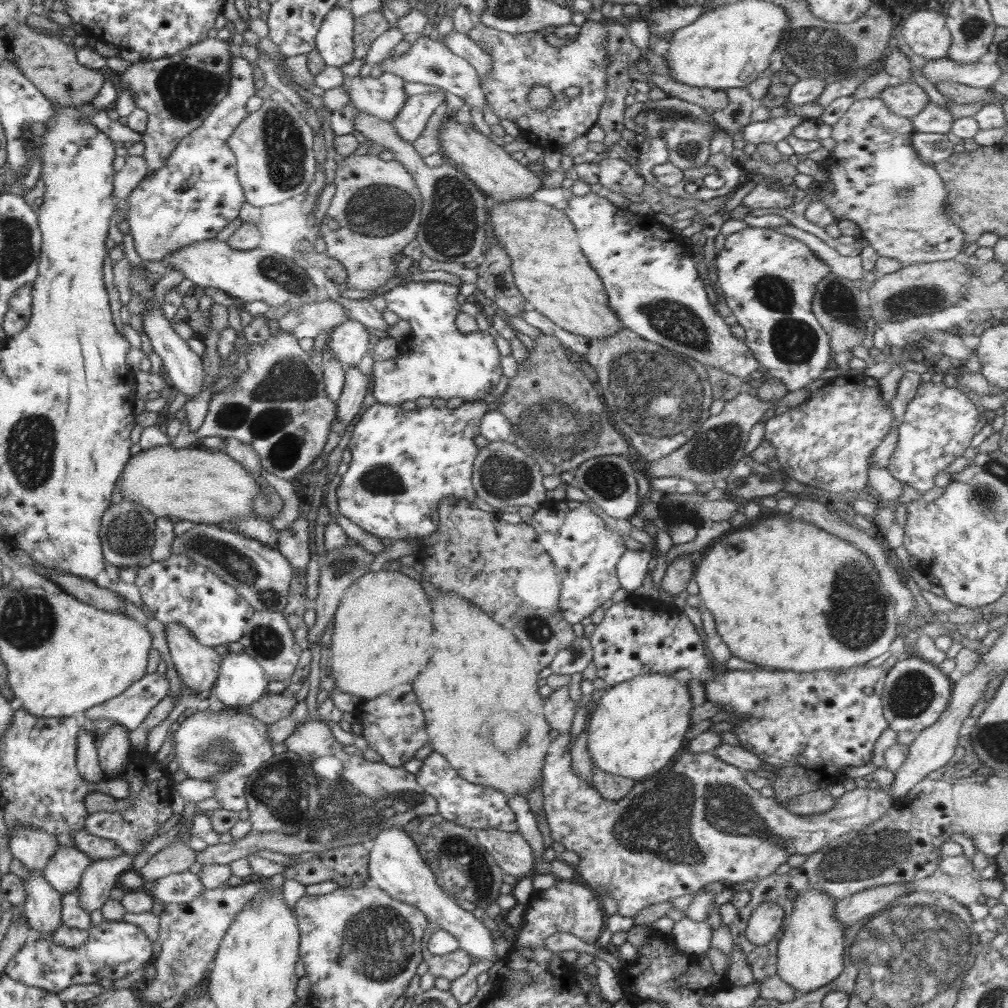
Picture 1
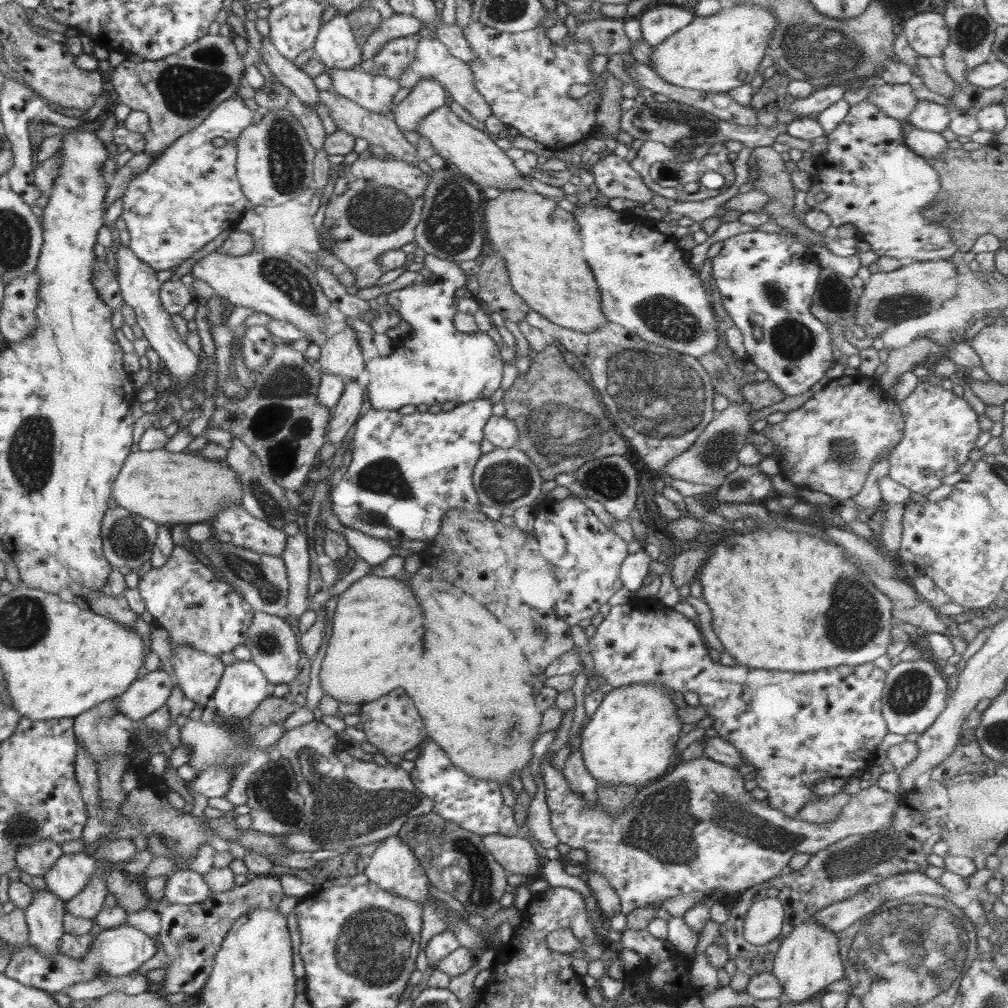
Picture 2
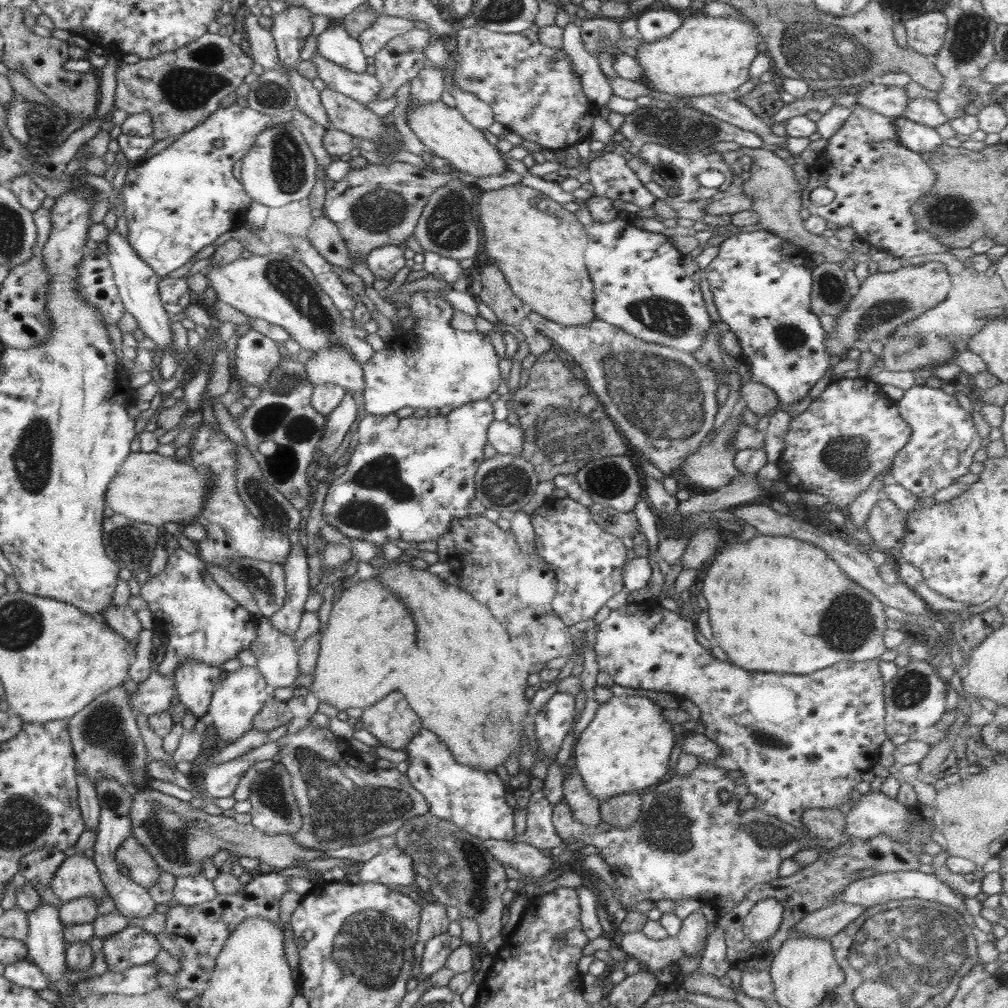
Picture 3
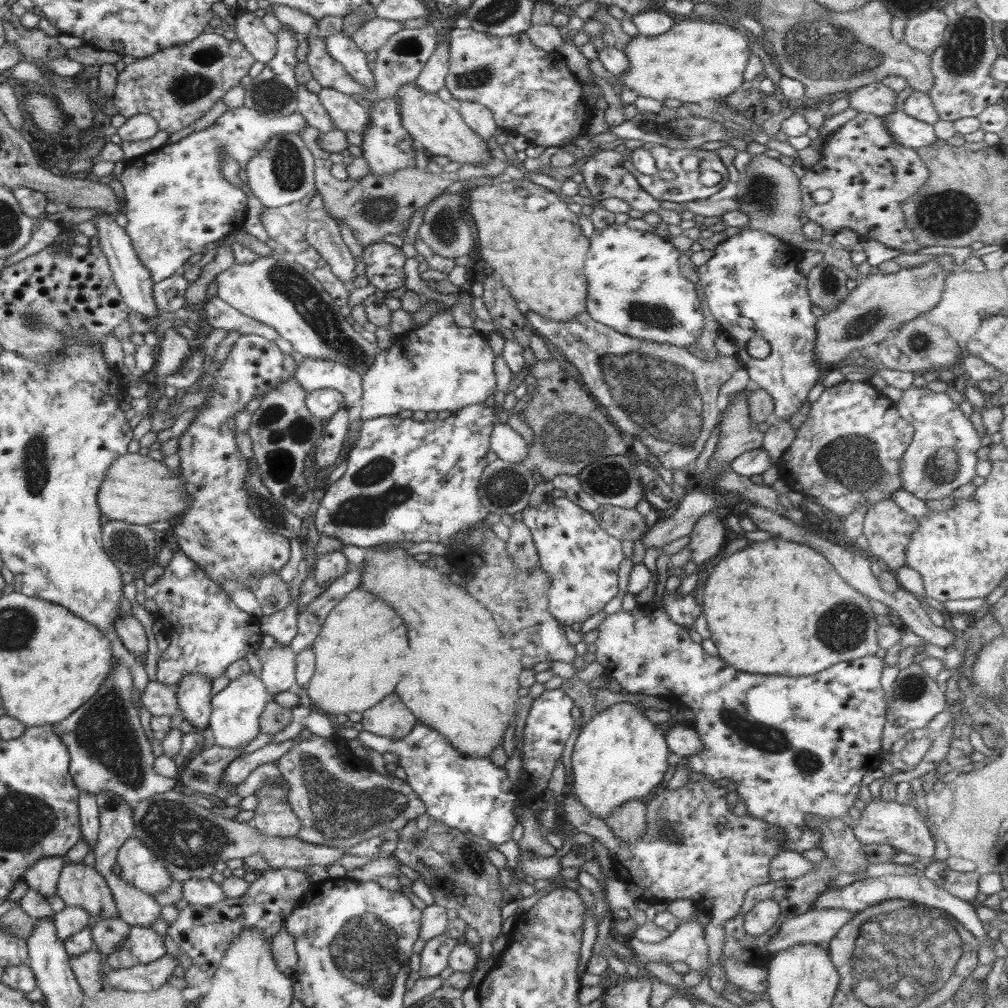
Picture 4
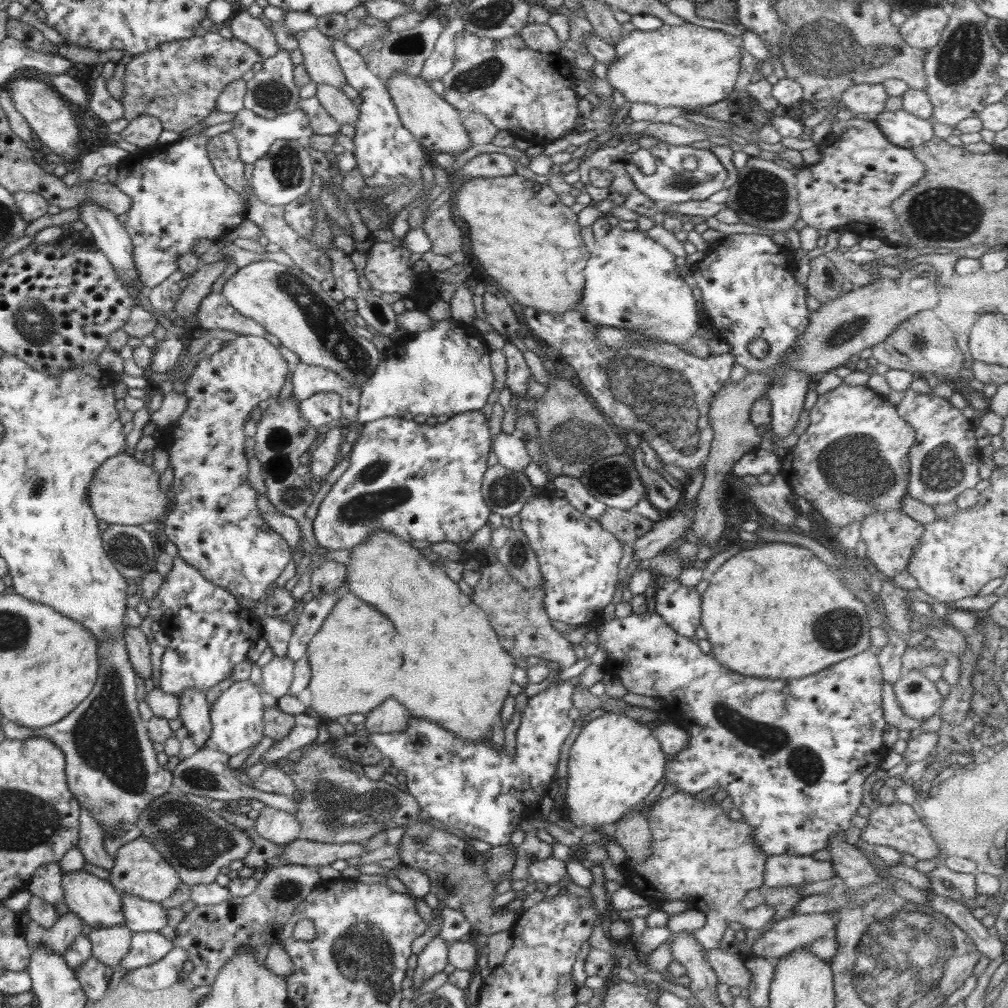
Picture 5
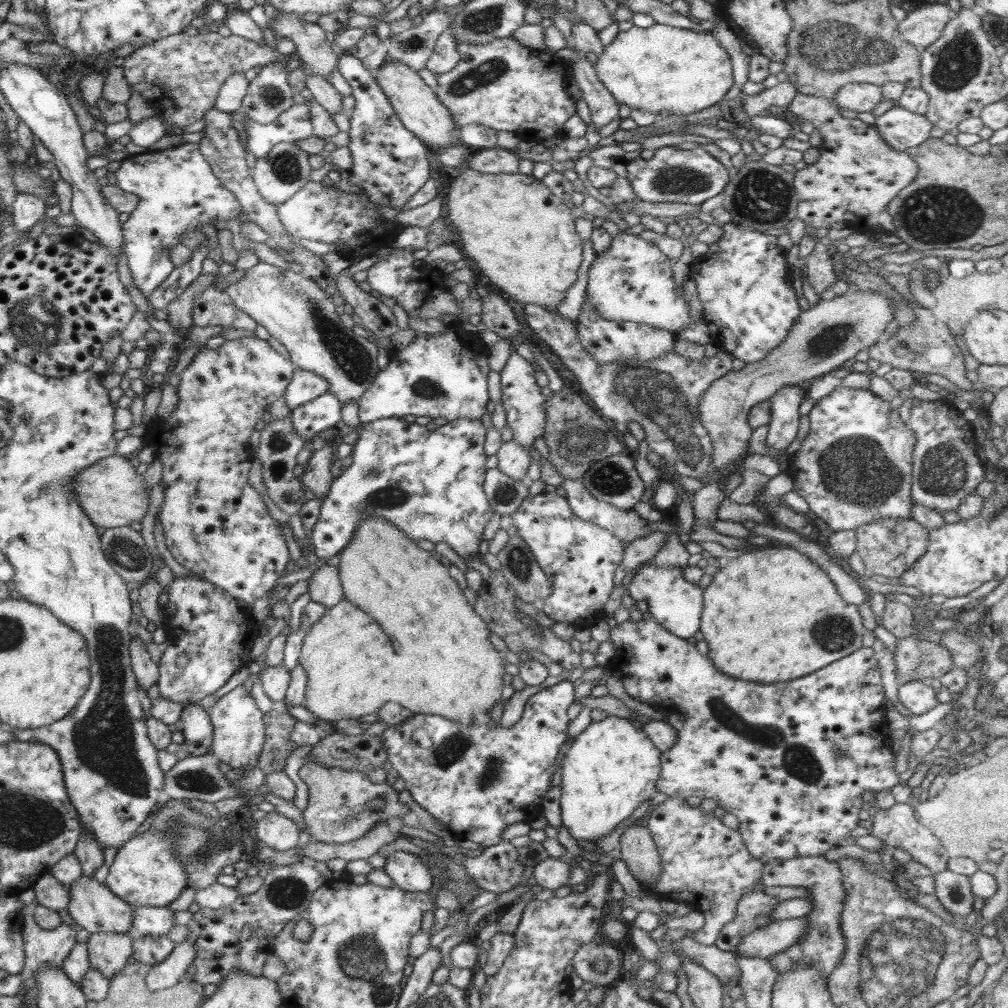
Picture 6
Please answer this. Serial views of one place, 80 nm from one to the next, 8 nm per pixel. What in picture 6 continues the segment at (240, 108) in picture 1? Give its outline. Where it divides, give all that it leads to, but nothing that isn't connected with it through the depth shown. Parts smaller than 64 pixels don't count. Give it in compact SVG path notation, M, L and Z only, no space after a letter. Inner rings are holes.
M308 103L292 105L270 124L254 122L243 114L241 120L248 134L246 151L259 159L280 142L294 143L310 138L313 134L310 109ZM182 144L175 148L160 151L149 151L138 154L128 155L122 160L122 164L118 170L115 170L116 182L118 187L126 192L135 194L138 198L138 206L130 212L130 217L122 224L124 237L124 250L126 253L126 260L128 260L128 268L130 268L134 286L142 292L142 294L149 298L164 282L165 278L173 271L175 267L171 261L169 248L177 245L180 236L186 230L194 230L202 223L211 223L213 220L227 220L239 219L240 210L242 210L238 199L228 190L217 178L213 175L212 169L207 160L204 160L202 153L200 153L200 145Z

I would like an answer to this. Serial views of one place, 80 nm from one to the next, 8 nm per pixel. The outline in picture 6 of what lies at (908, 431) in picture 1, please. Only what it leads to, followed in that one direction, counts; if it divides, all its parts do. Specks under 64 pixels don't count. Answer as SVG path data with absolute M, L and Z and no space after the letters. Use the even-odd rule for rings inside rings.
M911 396L898 412L899 419L913 430L917 438L913 452L911 499L939 513L957 510L960 502L975 493L986 476L986 465L977 454L977 426L965 420L956 407L942 398L936 402L925 402Z

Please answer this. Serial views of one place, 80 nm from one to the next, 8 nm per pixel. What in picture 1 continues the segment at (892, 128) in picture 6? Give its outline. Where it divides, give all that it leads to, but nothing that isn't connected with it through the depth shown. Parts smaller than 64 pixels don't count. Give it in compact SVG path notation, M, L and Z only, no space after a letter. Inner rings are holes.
M914 131L911 134L912 149L926 164L944 162L954 152L954 144L946 134Z

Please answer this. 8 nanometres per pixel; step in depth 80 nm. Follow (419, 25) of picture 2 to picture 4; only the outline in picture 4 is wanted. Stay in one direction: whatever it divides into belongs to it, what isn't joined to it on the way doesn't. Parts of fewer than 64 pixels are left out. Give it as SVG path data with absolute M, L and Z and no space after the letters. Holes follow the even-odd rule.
M376 17L365 22L364 26L361 26L360 30L355 30L350 37L362 52L369 53L384 46L390 36L402 29L405 29L403 21Z

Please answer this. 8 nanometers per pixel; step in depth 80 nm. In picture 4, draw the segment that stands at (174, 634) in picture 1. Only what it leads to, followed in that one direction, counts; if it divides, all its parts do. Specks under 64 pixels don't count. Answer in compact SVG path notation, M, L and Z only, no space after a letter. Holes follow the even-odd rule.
M187 674L176 686L177 703L182 719L187 720L194 729L207 728L211 715L212 678L206 678L201 674Z

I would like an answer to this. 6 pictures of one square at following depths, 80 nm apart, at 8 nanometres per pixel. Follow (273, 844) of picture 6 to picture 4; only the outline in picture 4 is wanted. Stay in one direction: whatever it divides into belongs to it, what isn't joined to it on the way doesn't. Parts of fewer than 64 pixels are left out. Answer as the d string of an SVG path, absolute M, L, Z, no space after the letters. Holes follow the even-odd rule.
M284 778L283 782L274 782L272 786L266 784L259 788L255 792L257 807L253 810L254 818L248 824L268 837L296 837L301 823L287 801L287 792L288 788Z

